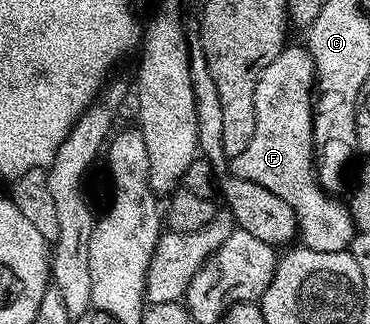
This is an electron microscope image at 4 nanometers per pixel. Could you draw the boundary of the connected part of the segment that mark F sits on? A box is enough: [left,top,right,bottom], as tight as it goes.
[229,45,354,253]

